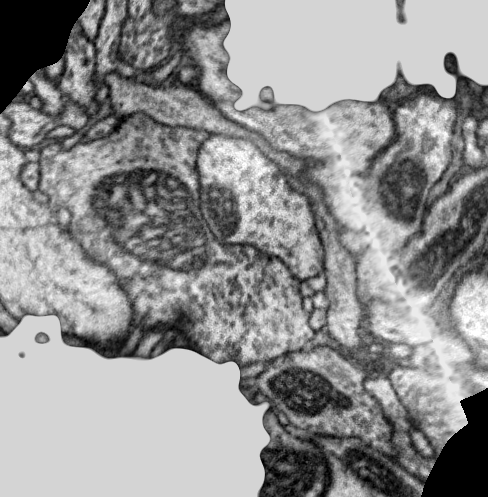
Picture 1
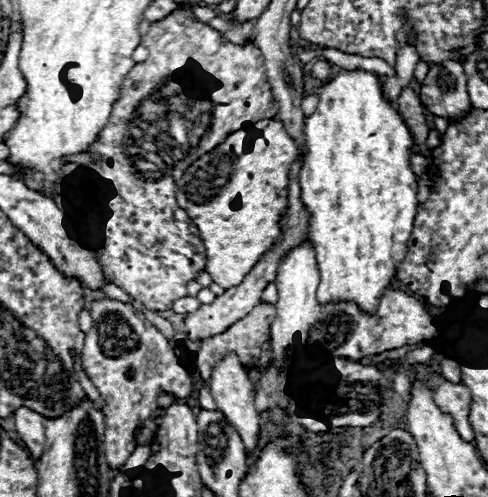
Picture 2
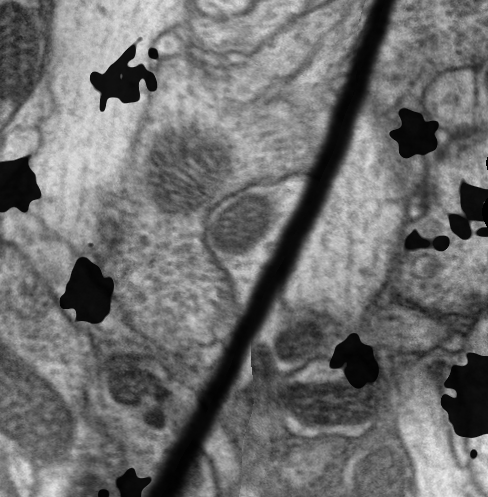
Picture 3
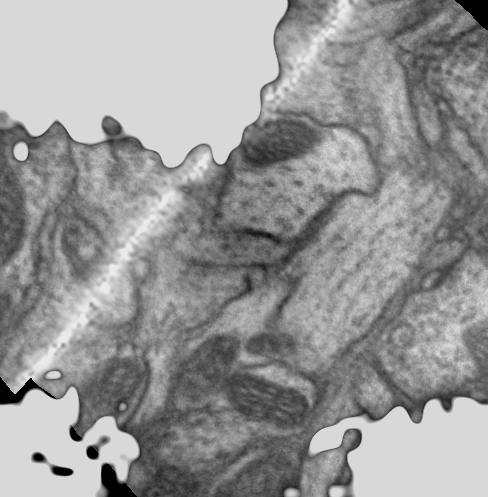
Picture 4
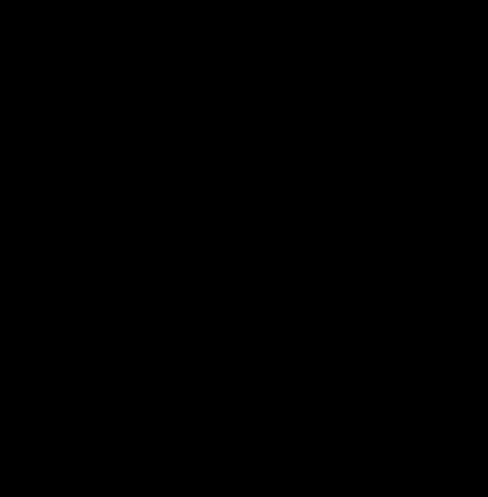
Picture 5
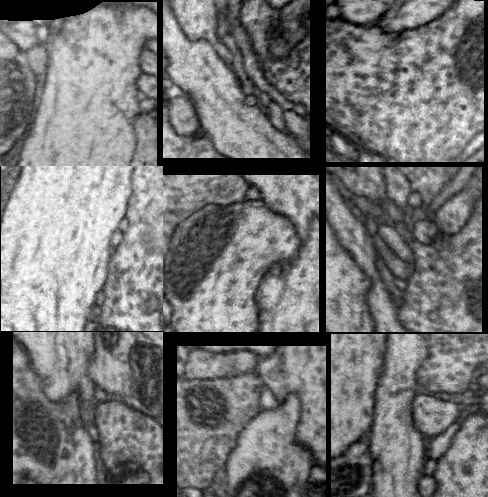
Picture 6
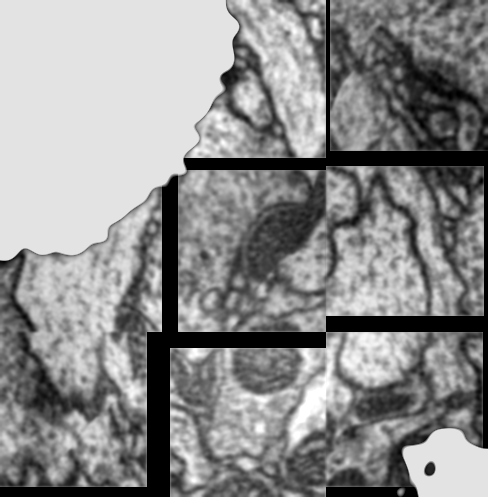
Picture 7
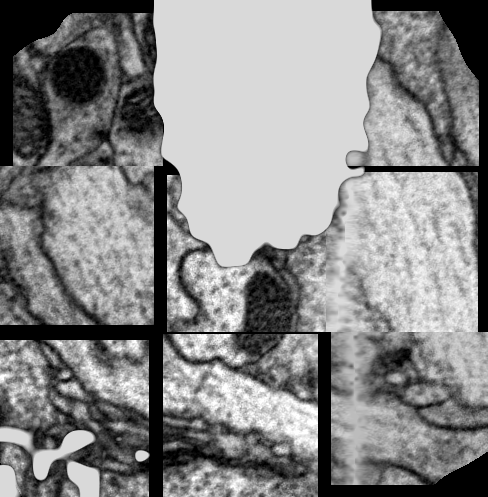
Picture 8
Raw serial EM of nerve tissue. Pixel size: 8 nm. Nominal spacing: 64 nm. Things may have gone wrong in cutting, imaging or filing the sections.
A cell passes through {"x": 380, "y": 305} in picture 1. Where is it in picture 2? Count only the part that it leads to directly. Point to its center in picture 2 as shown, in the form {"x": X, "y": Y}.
{"x": 234, "y": 395}

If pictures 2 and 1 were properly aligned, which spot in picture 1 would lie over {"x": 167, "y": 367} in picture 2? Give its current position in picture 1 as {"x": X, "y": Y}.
{"x": 358, "y": 370}

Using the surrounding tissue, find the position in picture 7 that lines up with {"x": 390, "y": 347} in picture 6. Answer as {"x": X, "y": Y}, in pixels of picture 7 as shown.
{"x": 429, "y": 282}

